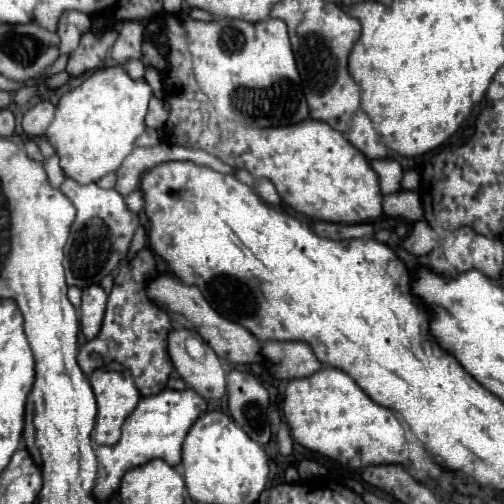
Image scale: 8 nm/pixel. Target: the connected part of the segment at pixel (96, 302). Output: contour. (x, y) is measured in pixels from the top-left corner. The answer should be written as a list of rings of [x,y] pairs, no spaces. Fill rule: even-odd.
[[[93,284],[83,290],[79,320],[81,320],[81,332],[85,334],[87,340],[93,340],[99,334],[105,314],[105,304],[107,304],[107,294],[99,284]]]

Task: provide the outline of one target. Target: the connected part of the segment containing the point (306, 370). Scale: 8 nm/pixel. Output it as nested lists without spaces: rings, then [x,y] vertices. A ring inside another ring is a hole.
[[[269,340],[267,344],[263,344],[261,354],[265,356],[265,360],[269,360],[271,374],[285,380],[311,376],[323,366],[307,342]]]

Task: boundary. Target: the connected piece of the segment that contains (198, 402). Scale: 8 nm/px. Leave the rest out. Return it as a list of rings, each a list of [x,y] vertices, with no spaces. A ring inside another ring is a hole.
[[[165,388],[155,396],[141,398],[137,408],[123,424],[121,440],[113,446],[95,446],[95,454],[99,460],[99,472],[93,486],[93,498],[97,502],[107,502],[121,486],[121,478],[127,470],[137,468],[149,460],[161,458],[169,466],[181,464],[181,444],[193,426],[193,422],[205,412],[205,400],[191,388],[185,390],[171,390]]]

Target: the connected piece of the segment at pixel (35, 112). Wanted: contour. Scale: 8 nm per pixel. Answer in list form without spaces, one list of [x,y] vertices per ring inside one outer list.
[[[39,100],[31,110],[23,116],[23,130],[27,136],[43,136],[47,126],[53,122],[55,104],[47,100]]]

